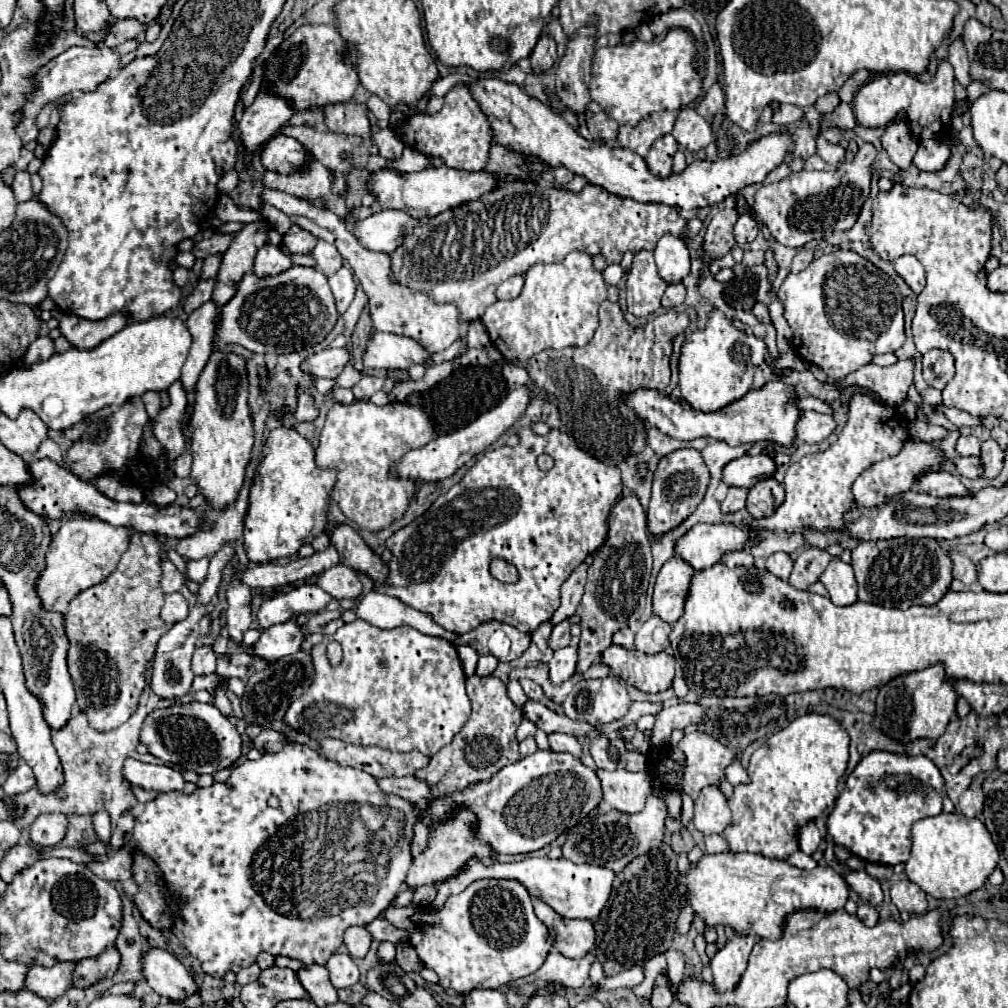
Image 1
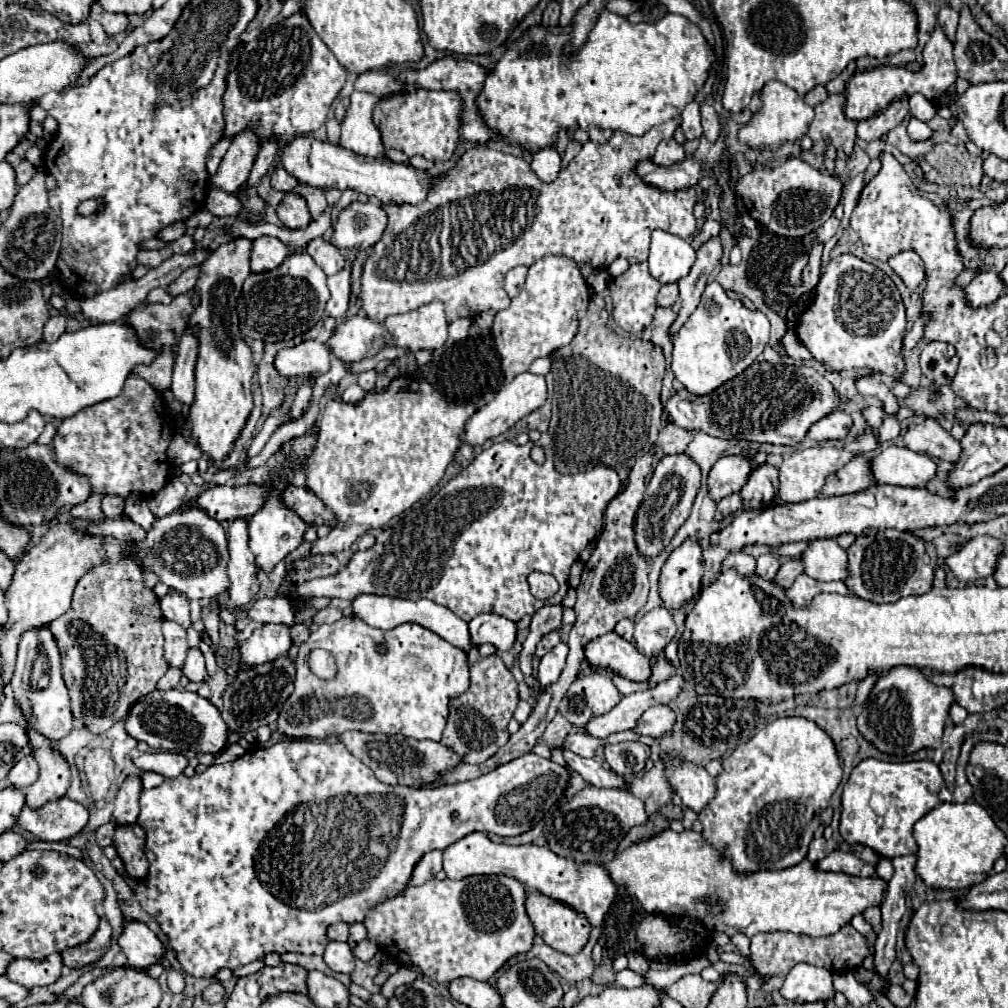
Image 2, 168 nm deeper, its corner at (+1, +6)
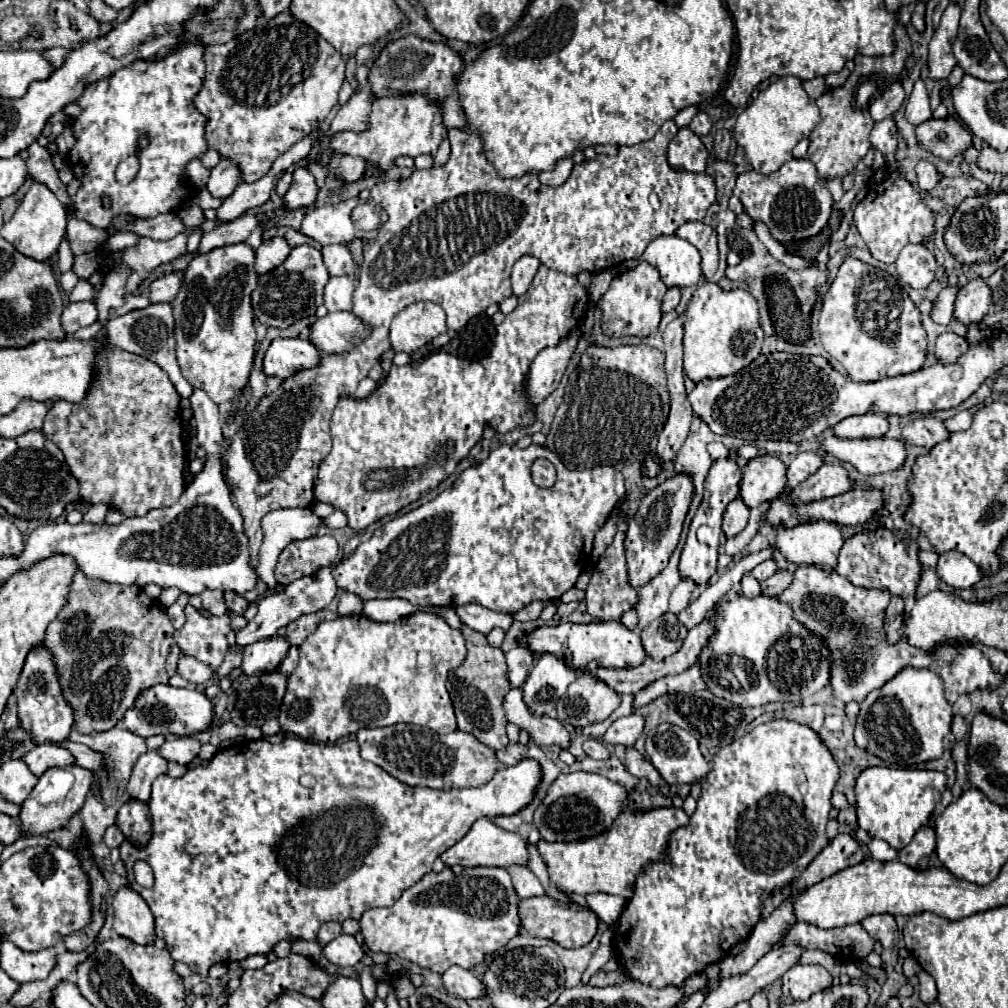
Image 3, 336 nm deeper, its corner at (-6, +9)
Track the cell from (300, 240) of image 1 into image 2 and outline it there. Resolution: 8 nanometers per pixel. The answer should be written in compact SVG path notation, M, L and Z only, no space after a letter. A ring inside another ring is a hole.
M287 194L283 198L283 202L277 206L277 216L283 222L283 226L287 226L291 230L303 230L311 222L305 200L295 194Z

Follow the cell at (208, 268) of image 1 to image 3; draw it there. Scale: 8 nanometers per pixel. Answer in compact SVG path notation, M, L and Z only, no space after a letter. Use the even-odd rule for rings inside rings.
M168 273L160 279L154 279L150 285L148 285L148 297L150 297L150 303L168 303L172 301L172 297L176 297L176 293L180 291L180 279L182 279L182 273Z

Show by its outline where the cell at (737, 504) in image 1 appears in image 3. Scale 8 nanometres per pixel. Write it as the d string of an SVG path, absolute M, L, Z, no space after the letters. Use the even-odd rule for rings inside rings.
M736 497L724 513L722 531L726 537L734 537L746 527L746 523L748 523L748 507L744 505L744 501L740 501L740 497Z

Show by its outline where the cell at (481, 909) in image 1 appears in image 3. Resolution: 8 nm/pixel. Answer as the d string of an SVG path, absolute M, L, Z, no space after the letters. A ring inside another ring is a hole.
M444 867L440 873L430 871L412 887L408 887L392 907L370 909L360 919L364 943L372 951L382 951L406 959L410 963L420 965L422 969L430 969L440 975L452 965L470 969L472 965L482 963L486 955L506 945L518 933L518 929L518 897L508 871L502 867L470 867L464 869L460 875L454 875L450 867Z

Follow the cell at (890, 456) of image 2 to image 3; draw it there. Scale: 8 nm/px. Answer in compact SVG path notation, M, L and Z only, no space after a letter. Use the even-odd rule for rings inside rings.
M826 433L820 437L820 449L838 461L852 463L862 475L888 473L902 467L906 459L904 443L900 439L840 439Z

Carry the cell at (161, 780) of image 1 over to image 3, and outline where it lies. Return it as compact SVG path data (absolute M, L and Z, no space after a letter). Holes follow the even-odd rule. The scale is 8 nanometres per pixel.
M170 735L166 737L166 743L160 747L162 757L166 757L168 761L176 761L180 765L190 763L200 751L200 741L196 737L178 737L178 735Z

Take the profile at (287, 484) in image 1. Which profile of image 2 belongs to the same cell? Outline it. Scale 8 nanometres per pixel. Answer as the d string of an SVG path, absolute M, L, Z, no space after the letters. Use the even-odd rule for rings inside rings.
M285 476L271 478L263 484L271 488L269 496L265 504L253 516L247 518L247 530L249 530L249 548L257 558L257 566L263 568L265 572L271 572L277 562L281 562L289 552L293 552L303 542L303 534L309 526L283 502L283 492L289 486L289 480Z

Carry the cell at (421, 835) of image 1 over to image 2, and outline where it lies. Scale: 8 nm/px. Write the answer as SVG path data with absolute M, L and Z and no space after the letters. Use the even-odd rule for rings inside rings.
M431 850L431 852L427 852L427 854L415 864L409 884L411 884L411 886L421 886L421 884L425 884L427 880L431 880L431 878L441 870L441 862L443 862L443 852L441 852L441 850Z

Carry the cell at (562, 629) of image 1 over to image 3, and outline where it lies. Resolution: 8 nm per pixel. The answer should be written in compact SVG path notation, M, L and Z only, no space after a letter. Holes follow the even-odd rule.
M514 647L506 653L506 679L510 683L510 687L522 687L522 683L528 677L528 667L536 657L522 647Z

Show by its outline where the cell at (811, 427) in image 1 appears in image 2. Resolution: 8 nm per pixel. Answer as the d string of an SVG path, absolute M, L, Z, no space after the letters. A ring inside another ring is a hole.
M835 410L835 412L823 416L821 420L817 420L809 428L807 436L811 440L831 440L831 438L839 440L839 438L845 438L849 426L851 426L851 416L841 410Z

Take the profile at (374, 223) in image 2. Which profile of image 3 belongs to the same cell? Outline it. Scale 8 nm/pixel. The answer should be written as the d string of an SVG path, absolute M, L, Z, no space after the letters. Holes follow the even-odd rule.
M348 199L340 201L336 205L324 205L324 207L310 207L300 223L298 233L312 237L320 245L330 245L330 243L350 243L354 237L368 239L374 237L376 233L366 233L358 231L352 225L350 213L358 199Z

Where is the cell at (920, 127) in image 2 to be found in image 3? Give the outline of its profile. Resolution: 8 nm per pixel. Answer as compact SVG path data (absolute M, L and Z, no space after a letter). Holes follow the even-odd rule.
M918 79L914 83L914 91L908 97L906 119L912 125L920 125L920 123L932 119L932 109L930 109L930 103L928 103L928 91L926 91L926 85L924 85L922 79Z

